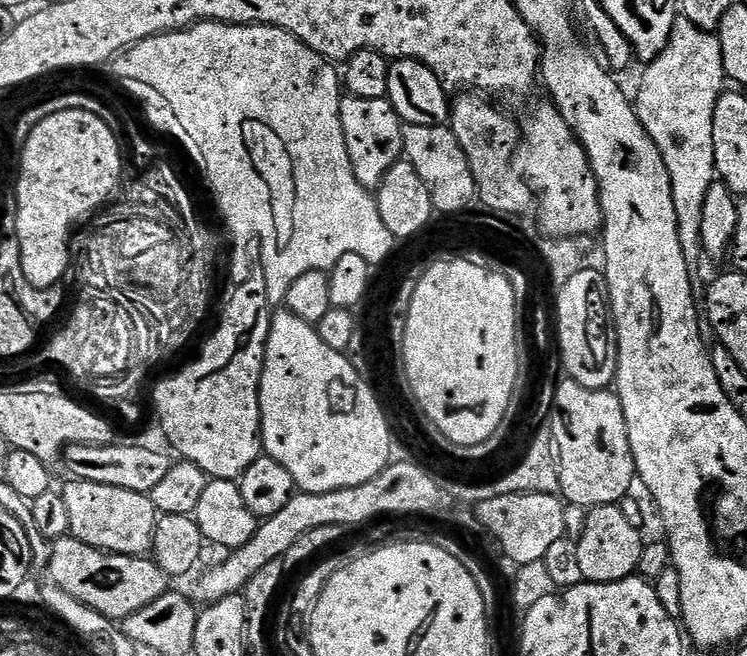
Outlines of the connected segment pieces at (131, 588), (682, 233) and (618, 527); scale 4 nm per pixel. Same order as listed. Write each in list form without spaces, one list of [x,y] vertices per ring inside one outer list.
[[[71,534],[55,541],[51,545],[51,549],[52,553],[46,569],[47,575],[52,575],[49,576],[51,583],[57,584],[66,594],[70,594],[70,598],[78,598],[78,602],[98,610],[98,614],[102,614],[110,621],[124,621],[130,614],[142,610],[144,606],[150,606],[150,602],[154,602],[154,598],[162,598],[162,594],[166,594],[170,590],[170,578],[157,566],[155,559],[144,556],[120,556],[116,552],[103,552],[76,539]]]
[[[678,18],[674,22],[674,26],[670,30],[670,38],[666,42],[666,46],[662,50],[662,54],[658,54],[658,58],[647,61],[644,77],[640,80],[640,89],[637,90],[636,96],[634,92],[634,107],[638,118],[642,122],[642,126],[646,130],[646,134],[650,134],[650,138],[654,138],[654,146],[658,146],[658,154],[662,154],[662,162],[666,162],[666,170],[670,170],[670,190],[674,190],[674,214],[678,214],[678,238],[682,242],[682,250],[686,262],[690,266],[696,266],[702,257],[702,206],[706,202],[706,194],[710,190],[712,184],[717,183],[716,163],[714,162],[714,110],[718,98],[725,91],[726,77],[724,75],[724,63],[722,62],[722,46],[720,38],[716,32],[707,32],[698,26],[694,26],[694,22]]]
[[[607,504],[591,509],[585,518],[585,532],[576,542],[579,567],[584,580],[590,584],[618,582],[633,575],[639,566],[646,545],[632,520],[620,504]]]

